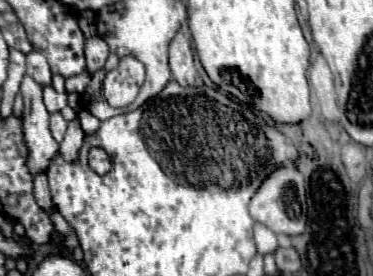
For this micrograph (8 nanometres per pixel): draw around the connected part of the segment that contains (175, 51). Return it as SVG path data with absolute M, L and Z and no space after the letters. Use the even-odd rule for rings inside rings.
M179 32L169 46L169 68L173 78L181 84L181 86L191 86L195 82L197 70L193 64L193 50L189 40Z

